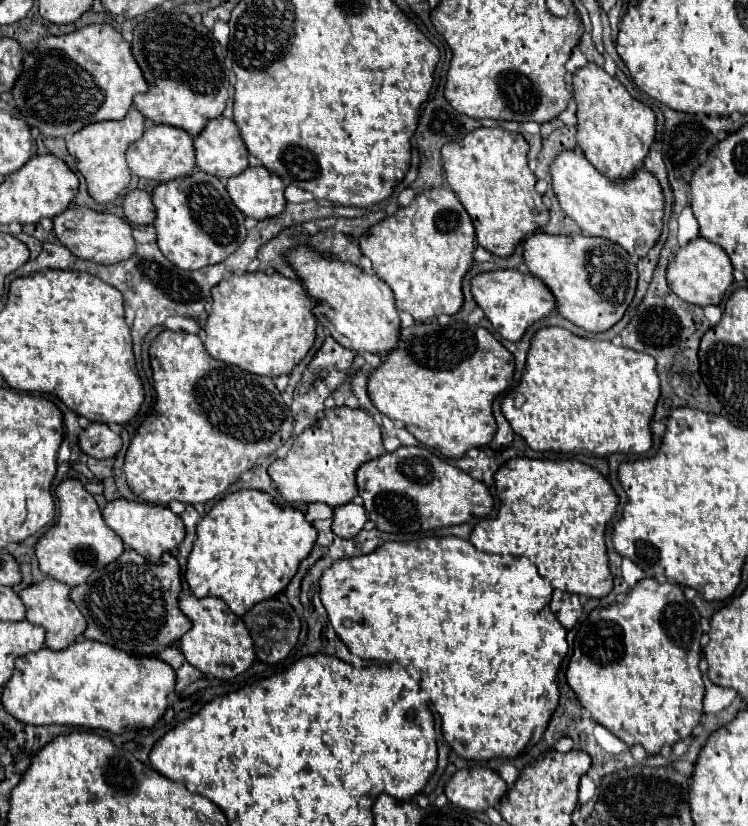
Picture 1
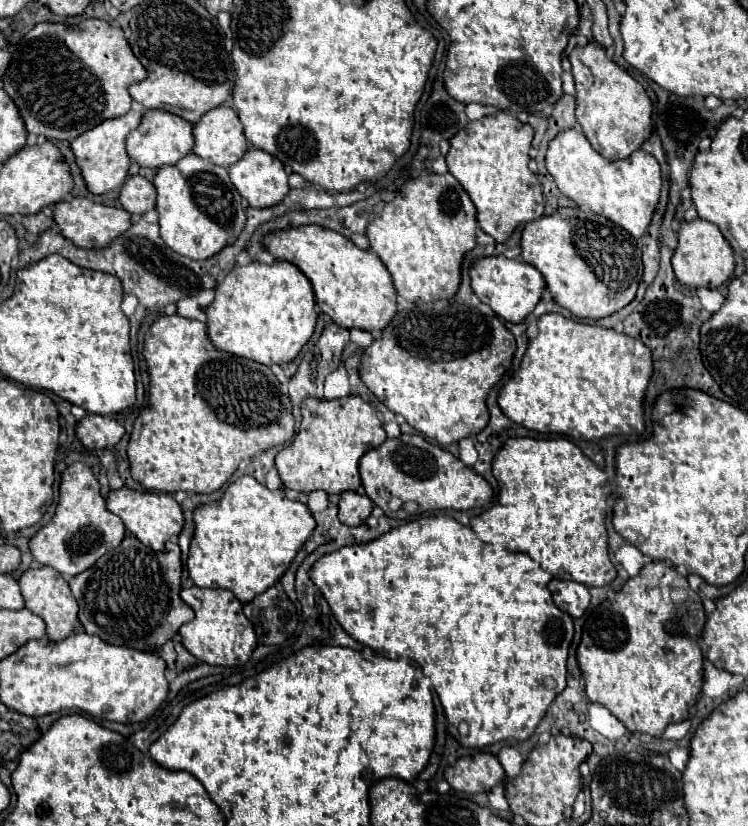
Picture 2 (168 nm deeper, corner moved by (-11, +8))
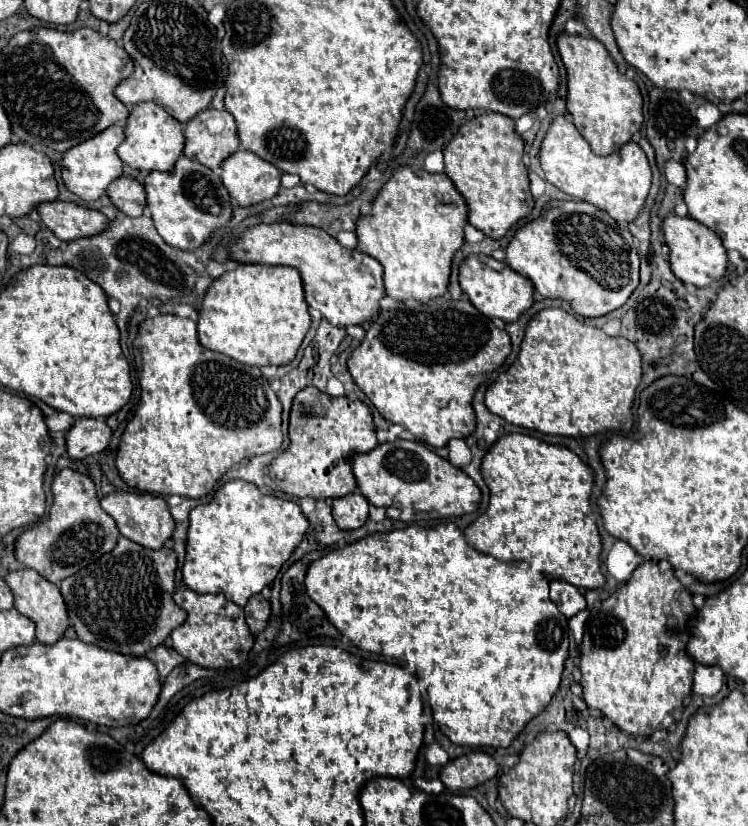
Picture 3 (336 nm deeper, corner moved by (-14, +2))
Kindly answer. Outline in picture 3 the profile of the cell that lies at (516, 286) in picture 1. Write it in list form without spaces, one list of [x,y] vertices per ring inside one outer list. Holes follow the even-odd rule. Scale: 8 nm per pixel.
[[[471,254],[465,258],[459,268],[459,284],[469,296],[471,304],[475,304],[475,308],[479,308],[489,318],[501,318],[503,322],[517,322],[519,316],[535,302],[535,288],[529,278],[523,278],[505,262],[499,262],[485,254]]]

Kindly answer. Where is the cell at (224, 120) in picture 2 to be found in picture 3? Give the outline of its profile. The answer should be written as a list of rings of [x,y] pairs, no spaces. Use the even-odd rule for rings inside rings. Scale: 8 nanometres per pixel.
[[[209,108],[185,124],[183,154],[187,158],[197,160],[211,170],[217,170],[237,150],[237,126],[227,110]]]

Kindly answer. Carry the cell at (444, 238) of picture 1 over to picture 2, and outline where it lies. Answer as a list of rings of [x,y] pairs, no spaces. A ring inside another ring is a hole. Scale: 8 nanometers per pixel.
[[[422,174],[410,178],[394,196],[392,202],[384,204],[380,212],[376,212],[366,228],[366,236],[370,240],[370,248],[380,256],[384,266],[388,268],[396,294],[416,302],[436,302],[440,298],[454,298],[460,284],[460,264],[468,250],[476,246],[476,210],[472,200],[466,196],[466,190],[460,186],[456,178],[446,174]]]

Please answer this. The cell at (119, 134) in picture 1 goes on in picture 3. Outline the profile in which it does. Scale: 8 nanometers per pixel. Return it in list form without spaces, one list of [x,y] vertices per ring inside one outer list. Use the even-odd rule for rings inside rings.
[[[115,124],[115,126],[99,132],[97,136],[85,140],[83,144],[67,150],[61,160],[61,166],[63,166],[61,174],[63,174],[65,186],[73,194],[83,198],[85,202],[95,202],[101,196],[105,196],[107,186],[123,174],[123,162],[117,156],[117,146],[123,142],[123,138],[125,138],[125,128],[121,124]]]

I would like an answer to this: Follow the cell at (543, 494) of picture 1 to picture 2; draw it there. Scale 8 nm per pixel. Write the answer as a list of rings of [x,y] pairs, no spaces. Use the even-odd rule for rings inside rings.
[[[510,438],[492,460],[492,474],[500,488],[496,506],[470,520],[470,528],[482,542],[498,542],[506,550],[528,554],[558,580],[572,580],[590,588],[606,586],[616,578],[616,570],[608,558],[608,536],[604,528],[606,502],[612,488],[606,480],[606,474],[598,470],[576,444],[566,438]]]

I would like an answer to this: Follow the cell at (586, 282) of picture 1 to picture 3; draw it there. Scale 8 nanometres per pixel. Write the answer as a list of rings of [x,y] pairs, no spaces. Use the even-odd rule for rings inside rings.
[[[549,202],[541,218],[527,222],[515,232],[505,252],[505,264],[527,276],[543,298],[565,300],[583,318],[599,318],[621,308],[639,284],[639,254],[631,232],[587,202]]]

